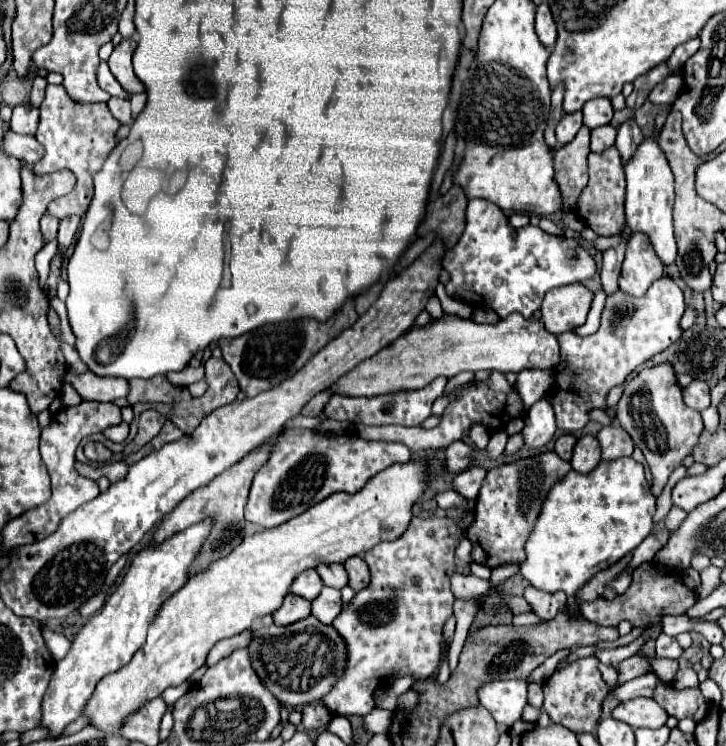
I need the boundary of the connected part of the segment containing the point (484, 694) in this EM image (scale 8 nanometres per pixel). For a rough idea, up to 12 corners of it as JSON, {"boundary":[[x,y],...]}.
{"boundary":[[501,680],[479,688],[501,728],[521,718],[526,680]]}

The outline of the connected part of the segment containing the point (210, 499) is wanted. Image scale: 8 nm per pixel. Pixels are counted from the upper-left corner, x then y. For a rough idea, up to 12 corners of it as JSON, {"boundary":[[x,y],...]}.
{"boundary":[[271,446],[249,452],[195,490],[153,540],[213,518],[191,574],[227,556],[245,536],[249,486]]}

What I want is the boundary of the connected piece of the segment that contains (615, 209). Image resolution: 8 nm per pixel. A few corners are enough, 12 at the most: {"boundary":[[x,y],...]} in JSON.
{"boundary":[[615,146],[589,154],[579,216],[599,236],[625,228],[625,172]]}

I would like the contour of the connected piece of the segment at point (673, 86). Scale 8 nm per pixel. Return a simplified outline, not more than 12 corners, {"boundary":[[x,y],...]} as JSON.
{"boundary":[[669,74],[653,88],[653,104],[673,104],[683,86],[679,74]]}

